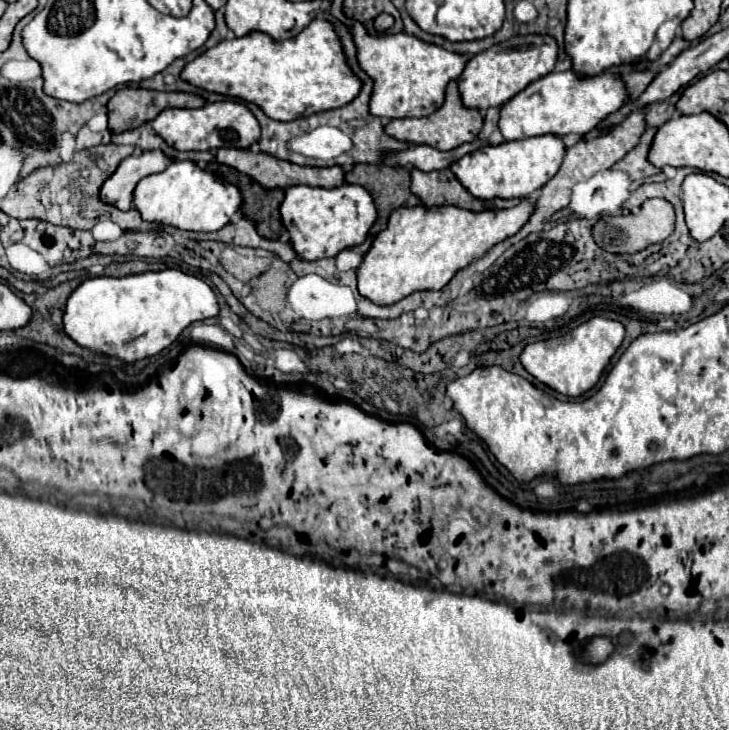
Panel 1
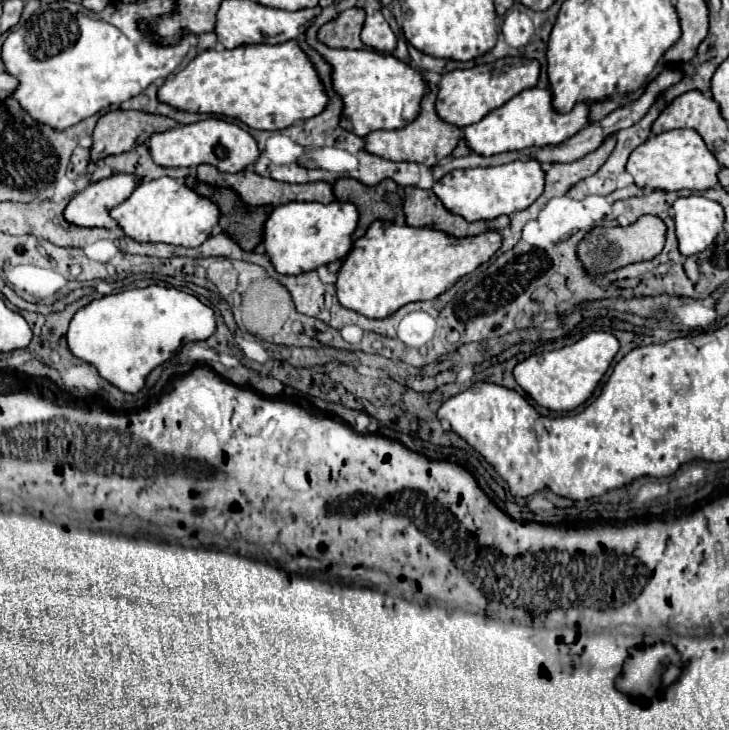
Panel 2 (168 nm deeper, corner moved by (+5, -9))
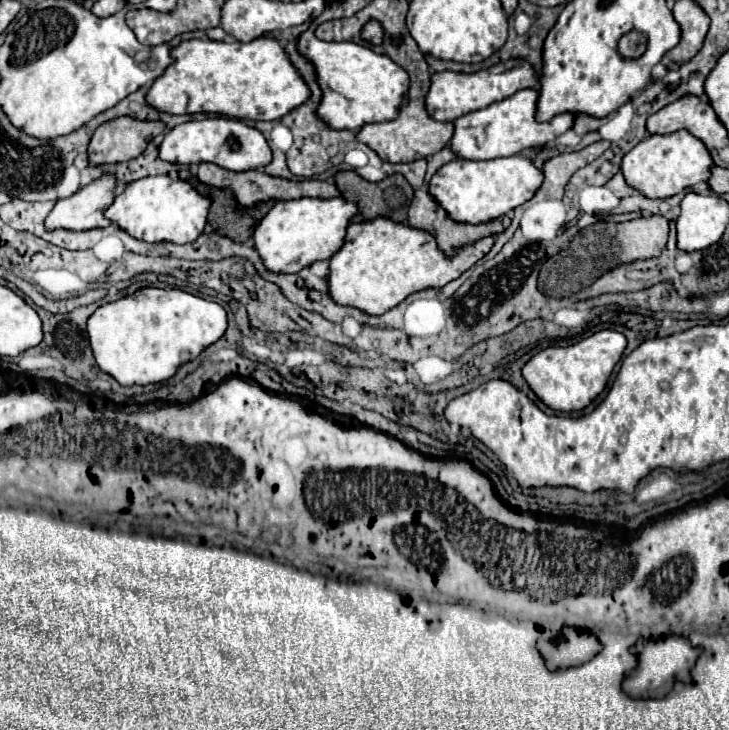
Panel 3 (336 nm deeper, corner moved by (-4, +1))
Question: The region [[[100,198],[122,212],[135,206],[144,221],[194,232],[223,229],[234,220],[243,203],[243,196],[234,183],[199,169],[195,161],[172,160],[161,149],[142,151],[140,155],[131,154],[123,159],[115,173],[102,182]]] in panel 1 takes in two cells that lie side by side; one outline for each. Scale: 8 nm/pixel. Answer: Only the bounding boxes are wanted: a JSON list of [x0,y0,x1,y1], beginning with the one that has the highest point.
[[101,149,172,212],[133,159,243,232]]

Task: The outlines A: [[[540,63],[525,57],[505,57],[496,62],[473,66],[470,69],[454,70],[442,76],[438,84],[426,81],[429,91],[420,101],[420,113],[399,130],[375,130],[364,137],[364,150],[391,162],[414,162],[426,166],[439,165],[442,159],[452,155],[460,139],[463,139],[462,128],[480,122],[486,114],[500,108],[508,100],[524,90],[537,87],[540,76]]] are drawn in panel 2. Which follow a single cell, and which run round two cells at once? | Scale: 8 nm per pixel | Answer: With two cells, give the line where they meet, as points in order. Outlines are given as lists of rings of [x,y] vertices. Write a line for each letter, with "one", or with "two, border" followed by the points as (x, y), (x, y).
A: two, border (437, 84), (437, 93), (434, 101), (435, 113), (448, 123), (461, 128)

